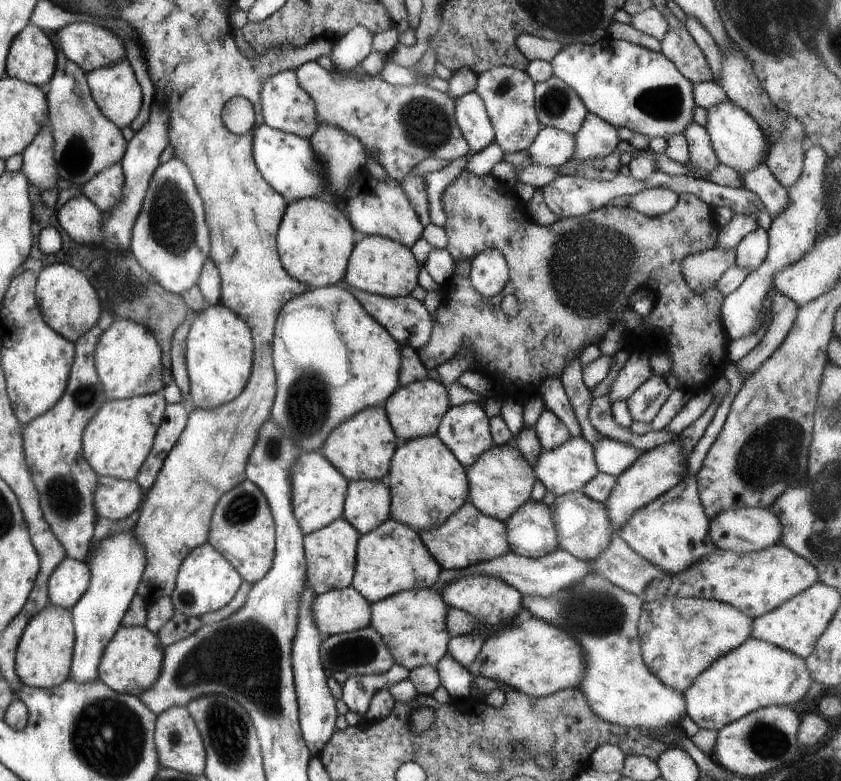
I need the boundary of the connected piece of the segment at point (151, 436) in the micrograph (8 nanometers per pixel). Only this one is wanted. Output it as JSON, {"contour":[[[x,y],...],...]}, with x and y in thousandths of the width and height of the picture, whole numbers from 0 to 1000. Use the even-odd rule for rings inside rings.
{"contour":[[[193,502],[127,513],[99,554],[99,584],[124,611],[159,616],[178,581],[199,515]]]}

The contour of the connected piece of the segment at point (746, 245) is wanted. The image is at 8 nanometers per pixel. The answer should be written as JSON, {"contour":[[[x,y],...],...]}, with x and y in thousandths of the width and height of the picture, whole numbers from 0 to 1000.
{"contour":[[[905,291],[893,296],[875,316],[879,341],[893,348],[911,332],[914,320],[914,301]]]}

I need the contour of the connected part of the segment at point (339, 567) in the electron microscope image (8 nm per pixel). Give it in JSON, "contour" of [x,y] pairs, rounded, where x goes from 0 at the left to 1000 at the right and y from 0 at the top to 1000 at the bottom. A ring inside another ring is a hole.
{"contour":[[[402,663],[382,679],[360,686],[360,704],[365,721],[365,743],[372,757],[383,762],[396,754],[409,754],[417,750],[424,717],[424,693],[428,690],[423,676],[409,663]]]}

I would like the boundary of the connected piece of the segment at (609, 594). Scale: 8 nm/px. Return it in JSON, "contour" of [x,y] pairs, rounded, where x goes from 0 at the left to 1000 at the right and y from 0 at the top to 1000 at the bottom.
{"contour":[[[699,730],[698,738],[685,752],[655,766],[623,762],[620,776],[625,781],[627,789],[634,787],[665,800],[688,819],[698,843],[698,858],[687,880],[703,903],[704,910],[713,917],[713,921],[742,932],[781,935],[809,928],[817,915],[817,903],[813,889],[784,871],[765,845],[757,804],[765,772],[763,763],[747,759]]]}

